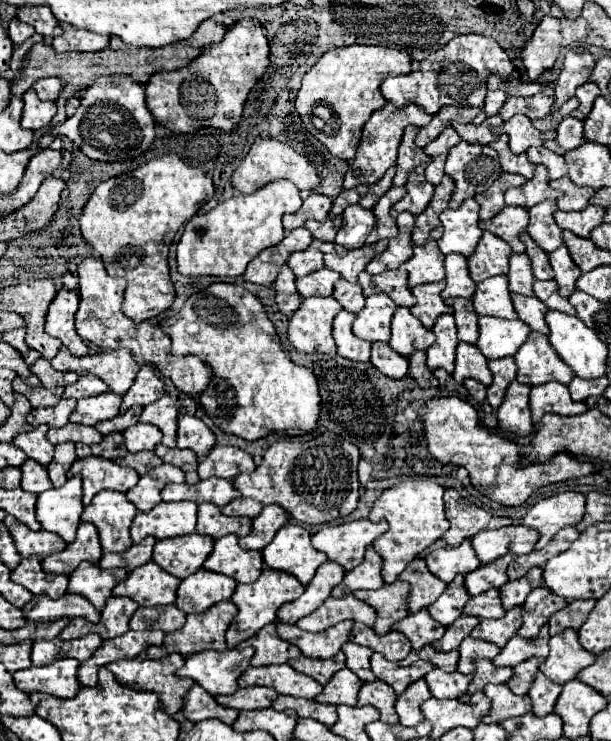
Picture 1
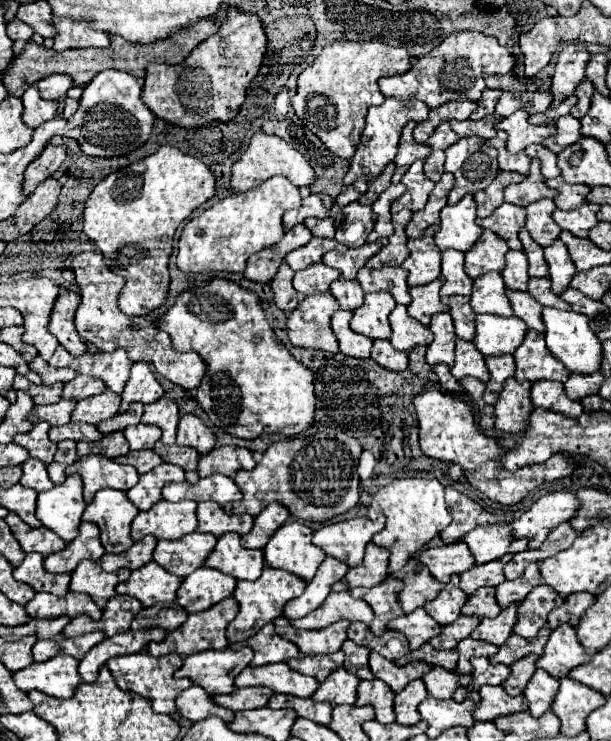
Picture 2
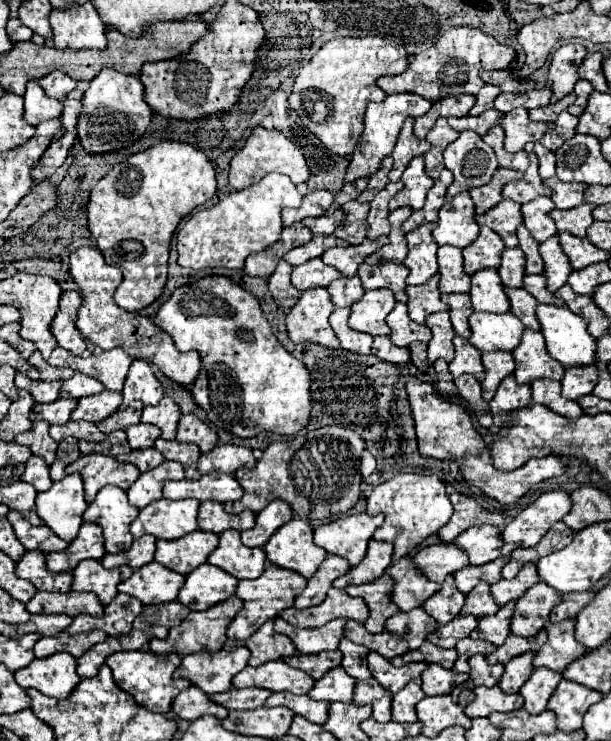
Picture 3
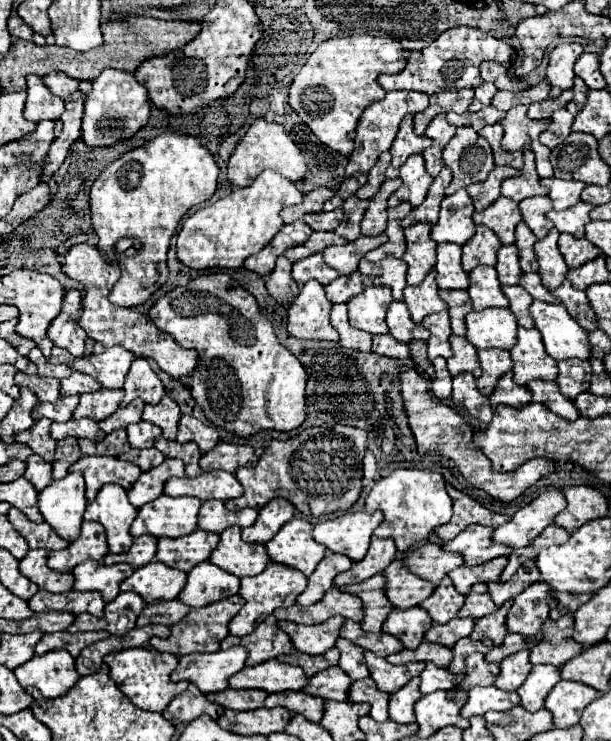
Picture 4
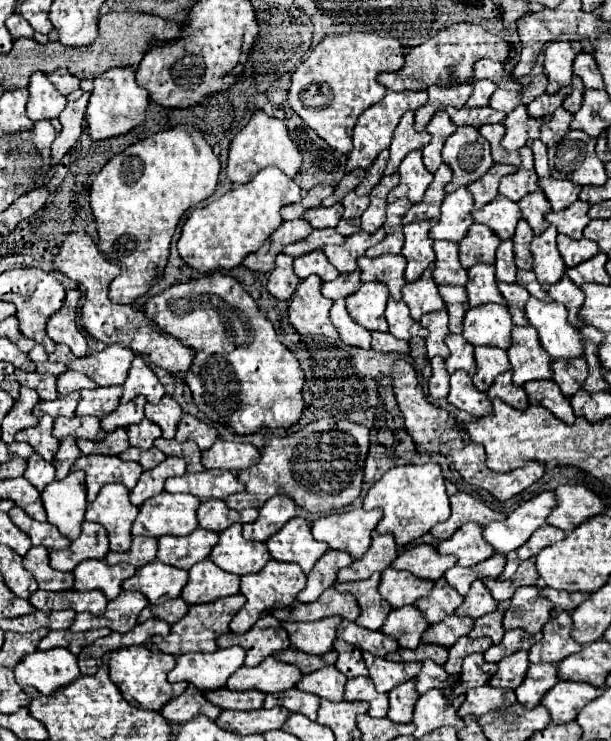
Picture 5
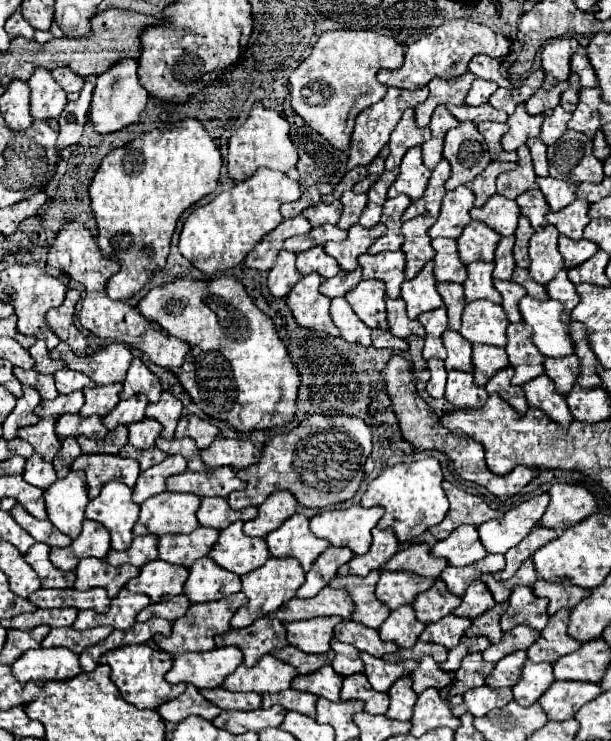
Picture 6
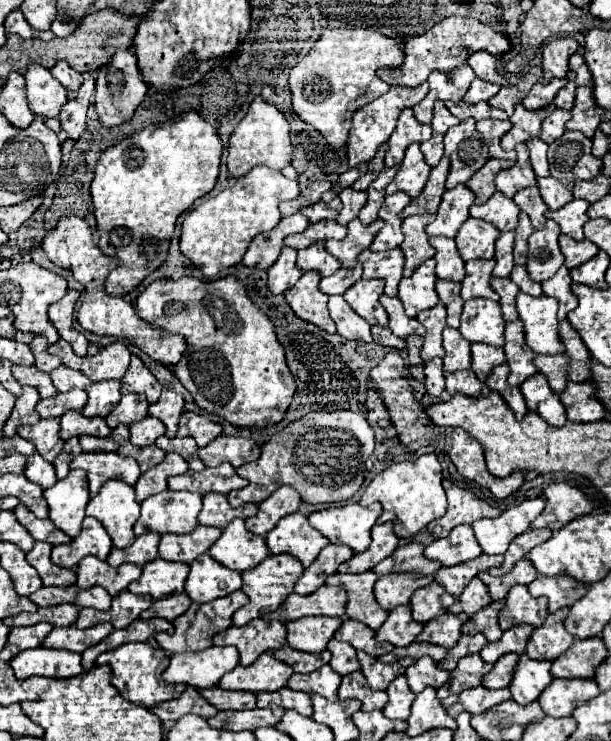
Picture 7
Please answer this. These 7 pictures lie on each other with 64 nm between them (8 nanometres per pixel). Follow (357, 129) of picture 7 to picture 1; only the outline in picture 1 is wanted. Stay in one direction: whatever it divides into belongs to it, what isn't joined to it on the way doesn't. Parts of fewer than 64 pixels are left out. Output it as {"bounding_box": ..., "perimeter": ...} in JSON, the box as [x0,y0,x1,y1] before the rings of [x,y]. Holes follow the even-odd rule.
{"bounding_box":[344,104,432,188],"perimeter":[[[386,104],[380,112],[374,112],[370,116],[370,120],[366,122],[364,130],[362,130],[362,142],[358,146],[358,152],[356,152],[356,158],[350,162],[350,170],[344,178],[344,188],[356,188],[358,184],[374,184],[378,182],[386,170],[390,166],[396,164],[396,154],[398,154],[398,144],[402,140],[402,134],[404,134],[404,128],[406,126],[426,126],[428,122],[432,120],[432,116],[428,116],[422,108],[410,104],[408,108],[396,108],[394,104]]]}

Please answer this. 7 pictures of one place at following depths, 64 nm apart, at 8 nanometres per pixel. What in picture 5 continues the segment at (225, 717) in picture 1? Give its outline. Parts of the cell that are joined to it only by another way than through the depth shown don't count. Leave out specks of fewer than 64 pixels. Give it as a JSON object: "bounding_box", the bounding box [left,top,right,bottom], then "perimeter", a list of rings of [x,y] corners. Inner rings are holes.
{"bounding_box":[162,684,220,724],"perimeter":[[[192,684],[186,688],[186,692],[174,700],[170,700],[164,708],[162,708],[162,716],[168,720],[168,722],[176,722],[176,724],[182,724],[182,722],[188,722],[190,718],[194,716],[208,716],[210,720],[216,720],[220,716],[220,708],[216,708],[214,704],[210,704],[204,694],[200,690],[196,690]]]}

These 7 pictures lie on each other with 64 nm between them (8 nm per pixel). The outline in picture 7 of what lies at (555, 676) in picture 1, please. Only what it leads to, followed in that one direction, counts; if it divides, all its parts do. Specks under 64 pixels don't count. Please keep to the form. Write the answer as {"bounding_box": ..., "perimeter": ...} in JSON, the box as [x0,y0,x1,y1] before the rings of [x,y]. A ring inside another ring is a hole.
{"bounding_box":[526,608,574,660],"perimeter":[[[560,608],[546,618],[546,622],[536,628],[526,644],[526,654],[532,660],[556,660],[574,644],[574,636],[566,632],[564,618],[568,616],[568,608]]]}

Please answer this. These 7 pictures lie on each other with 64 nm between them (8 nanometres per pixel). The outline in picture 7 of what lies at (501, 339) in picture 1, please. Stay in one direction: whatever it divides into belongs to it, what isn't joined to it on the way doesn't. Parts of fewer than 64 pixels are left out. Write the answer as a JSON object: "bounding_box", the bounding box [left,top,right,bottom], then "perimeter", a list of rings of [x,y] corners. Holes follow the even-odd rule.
{"bounding_box":[460,298,504,346],"perimeter":[[[472,298],[464,302],[460,334],[468,342],[504,346],[504,324],[498,302],[486,298]]]}

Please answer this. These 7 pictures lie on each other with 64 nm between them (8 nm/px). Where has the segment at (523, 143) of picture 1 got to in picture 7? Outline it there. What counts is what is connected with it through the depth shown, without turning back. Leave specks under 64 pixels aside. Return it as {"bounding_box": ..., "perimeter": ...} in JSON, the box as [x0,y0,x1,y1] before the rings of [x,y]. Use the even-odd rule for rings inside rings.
{"bounding_box":[502,104,554,150],"perimeter":[[[518,104],[514,114],[510,116],[512,128],[502,136],[502,148],[504,150],[514,150],[518,144],[540,136],[540,124],[552,110],[554,110],[554,106],[530,112],[530,110],[524,110],[522,104]]]}

